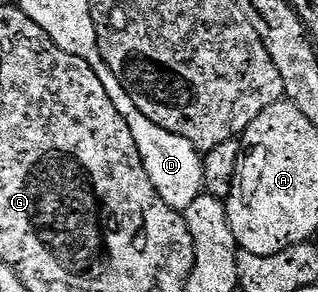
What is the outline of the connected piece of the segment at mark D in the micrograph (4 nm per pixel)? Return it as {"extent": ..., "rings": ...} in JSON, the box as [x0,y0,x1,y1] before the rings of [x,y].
{"extent":[119,102,205,210],"rings":[[[130,102],[120,103],[119,112],[125,118],[125,122],[133,134],[133,142],[137,142],[141,162],[145,166],[145,170],[149,174],[149,182],[153,182],[157,194],[161,194],[161,198],[165,198],[165,202],[169,202],[169,206],[174,208],[185,210],[189,206],[193,206],[195,199],[204,195],[205,192],[203,156],[195,149],[193,142],[189,142],[177,134],[169,134],[169,130],[161,130],[161,126],[149,122],[149,118],[145,118],[145,114],[141,114],[141,110],[137,110],[137,106],[133,106]]]}

